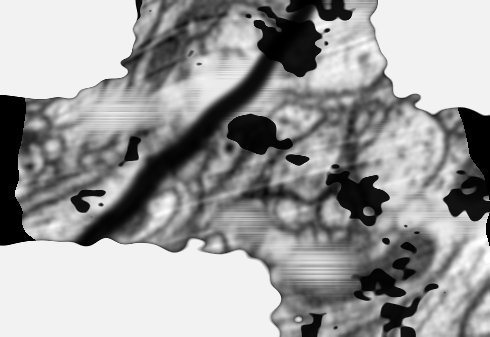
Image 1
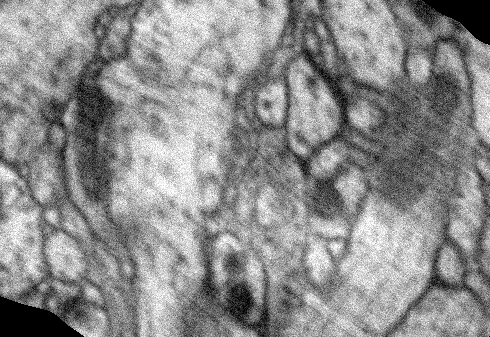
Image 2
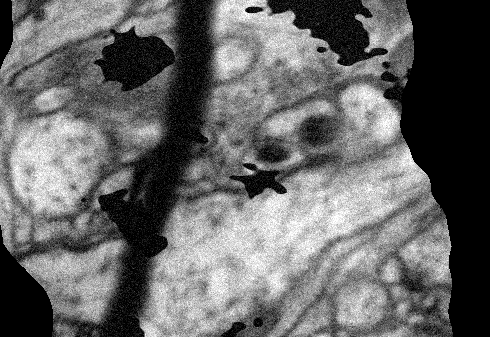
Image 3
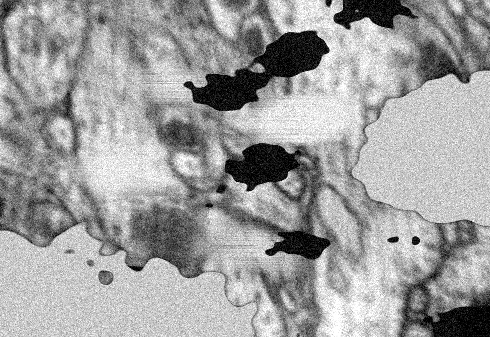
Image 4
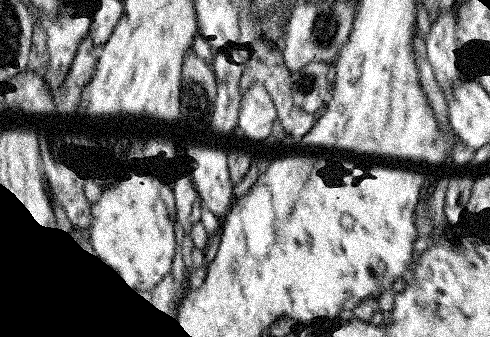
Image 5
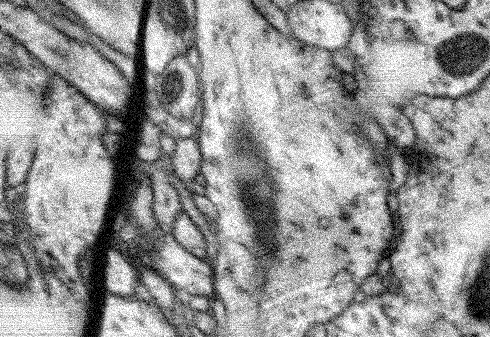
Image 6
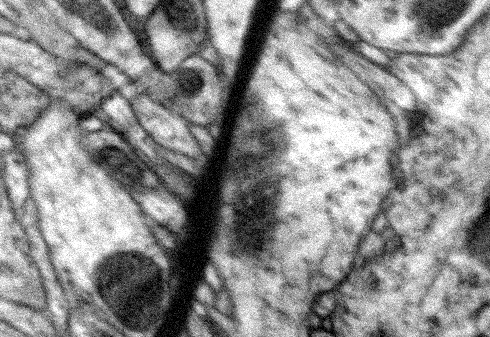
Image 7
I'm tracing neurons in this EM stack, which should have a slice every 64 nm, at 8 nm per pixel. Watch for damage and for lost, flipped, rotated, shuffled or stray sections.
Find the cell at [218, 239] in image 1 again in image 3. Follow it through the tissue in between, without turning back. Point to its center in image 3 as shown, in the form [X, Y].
[229, 59]

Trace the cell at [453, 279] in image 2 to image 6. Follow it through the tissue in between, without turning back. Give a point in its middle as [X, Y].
[21, 153]

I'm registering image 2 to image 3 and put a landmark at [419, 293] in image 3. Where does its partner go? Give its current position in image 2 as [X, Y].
[63, 304]

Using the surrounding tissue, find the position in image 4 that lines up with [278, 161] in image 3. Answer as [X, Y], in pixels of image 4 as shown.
[262, 35]

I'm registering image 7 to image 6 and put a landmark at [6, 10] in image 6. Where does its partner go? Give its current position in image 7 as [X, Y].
[7, 45]

